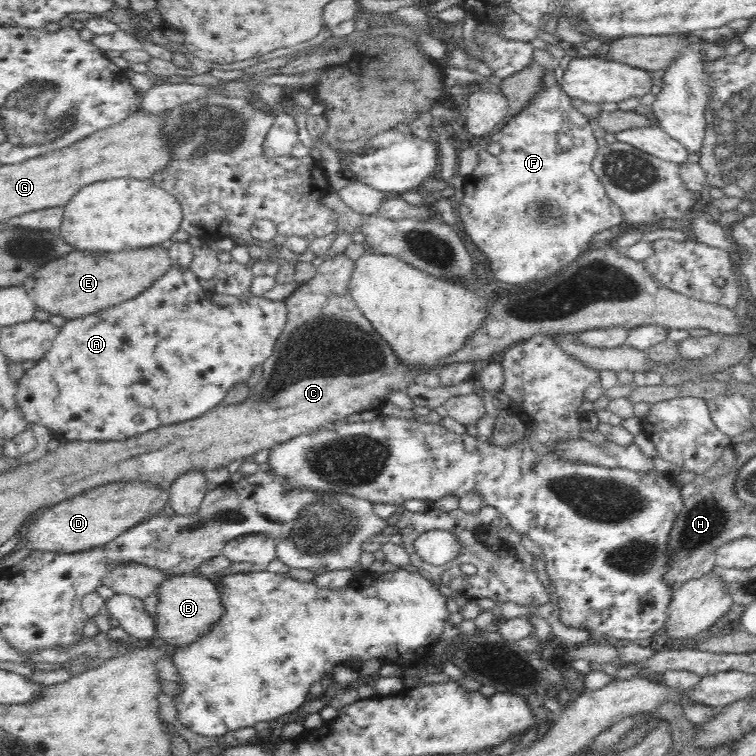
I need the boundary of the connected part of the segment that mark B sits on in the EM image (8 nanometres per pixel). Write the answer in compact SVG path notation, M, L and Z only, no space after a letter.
M200 574L168 576L157 588L155 594L158 595L155 611L157 642L164 643L173 649L194 644L209 628L214 626L223 613L216 580Z

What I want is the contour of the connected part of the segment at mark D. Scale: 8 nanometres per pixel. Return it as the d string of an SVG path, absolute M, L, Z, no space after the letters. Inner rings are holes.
M139 480L111 481L38 512L36 520L30 526L23 527L19 547L74 553L102 546L136 524L142 524L146 518L163 512L169 499L168 489L158 485Z

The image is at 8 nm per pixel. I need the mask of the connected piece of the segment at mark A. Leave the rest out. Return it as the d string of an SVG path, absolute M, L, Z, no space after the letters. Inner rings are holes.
M172 263L170 270L165 275L158 277L154 284L150 285L140 295L125 300L122 304L105 308L97 313L66 321L61 326L54 339L52 348L46 355L38 360L36 366L27 370L20 381L17 381L17 402L21 406L22 415L33 425L46 426L56 437L63 442L128 440L142 435L150 430L162 428L172 424L194 420L205 415L206 412L220 406L226 398L228 390L238 384L246 384L251 377L253 368L264 366L266 360L272 356L274 345L285 327L287 321L287 308L284 300L268 300L263 296L253 295L246 300L240 300L228 307L218 305L211 300L210 294L202 289L199 278L189 268Z

